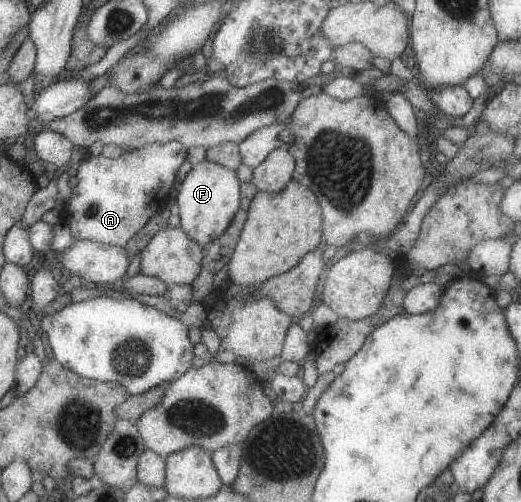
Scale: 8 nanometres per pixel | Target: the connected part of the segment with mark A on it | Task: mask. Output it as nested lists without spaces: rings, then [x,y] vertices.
[[[176,141],[147,144],[139,149],[124,152],[113,159],[102,157],[102,155],[87,154],[78,164],[75,175],[77,184],[65,200],[68,216],[64,216],[64,222],[74,240],[86,239],[123,247],[148,222],[150,216],[164,206],[165,200],[171,192],[176,169],[184,162],[186,155],[186,146]]]

